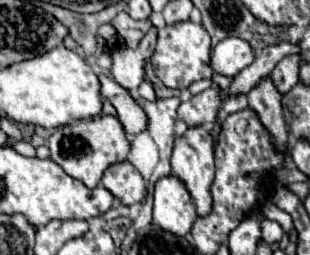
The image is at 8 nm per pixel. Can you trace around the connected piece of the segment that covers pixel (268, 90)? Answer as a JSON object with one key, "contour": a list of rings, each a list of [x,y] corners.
{"contour":[[[265,76],[261,80],[261,86],[255,86],[253,90],[249,90],[247,98],[249,98],[249,106],[257,112],[263,126],[273,136],[275,146],[281,152],[287,152],[287,126],[281,112],[281,94],[273,86],[273,80]]]}

